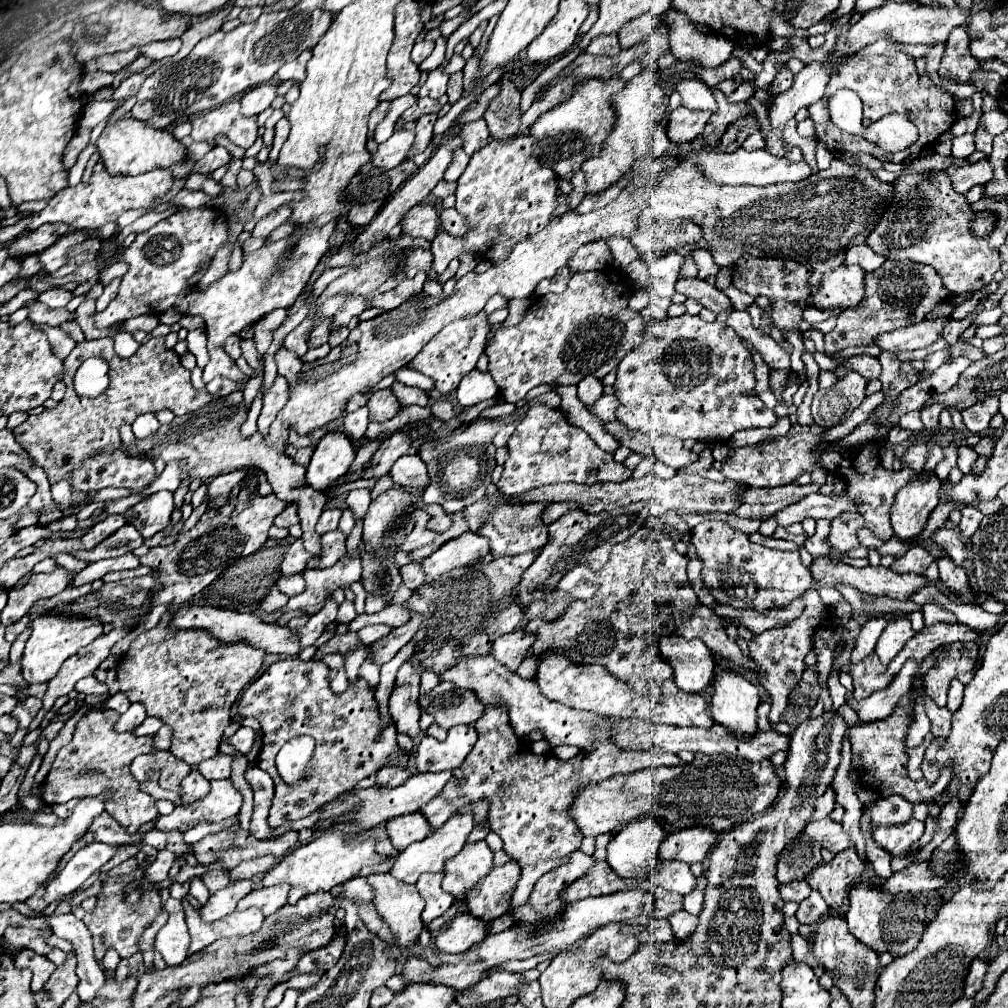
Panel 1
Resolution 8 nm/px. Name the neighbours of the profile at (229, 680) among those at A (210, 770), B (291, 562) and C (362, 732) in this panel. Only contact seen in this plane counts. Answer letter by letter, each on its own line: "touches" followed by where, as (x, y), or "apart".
A: touches (207, 759)
B: apart
C: touches (242, 691)

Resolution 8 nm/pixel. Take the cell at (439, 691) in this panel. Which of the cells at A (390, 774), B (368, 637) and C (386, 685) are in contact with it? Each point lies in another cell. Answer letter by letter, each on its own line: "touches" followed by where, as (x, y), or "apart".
A: apart
B: apart
C: apart

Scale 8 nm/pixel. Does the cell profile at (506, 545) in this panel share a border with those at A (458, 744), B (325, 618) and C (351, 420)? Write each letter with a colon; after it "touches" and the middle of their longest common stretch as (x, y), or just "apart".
A: apart
B: apart
C: apart

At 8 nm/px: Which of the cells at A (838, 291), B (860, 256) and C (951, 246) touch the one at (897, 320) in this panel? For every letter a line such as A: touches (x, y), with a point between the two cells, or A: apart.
A: touches (862, 298)
B: touches (875, 269)
C: touches (925, 264)

